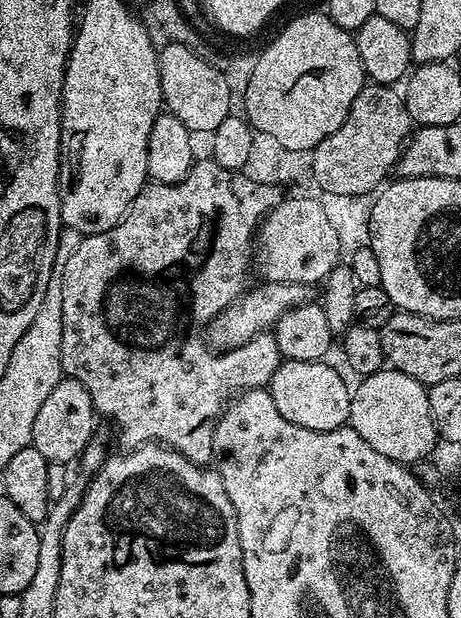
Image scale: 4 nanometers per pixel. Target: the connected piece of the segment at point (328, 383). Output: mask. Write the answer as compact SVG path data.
M281 360L278 371L274 371L270 382L270 392L274 407L290 423L314 431L334 431L348 425L348 412L352 395L350 385L336 369L331 369L324 361L286 361Z

